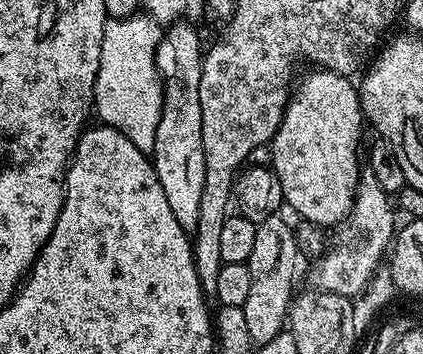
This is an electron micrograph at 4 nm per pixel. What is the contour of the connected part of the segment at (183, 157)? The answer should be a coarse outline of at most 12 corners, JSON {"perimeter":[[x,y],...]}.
{"perimeter":[[169,24],[152,160],[176,223],[193,231],[204,191],[195,24]]}

